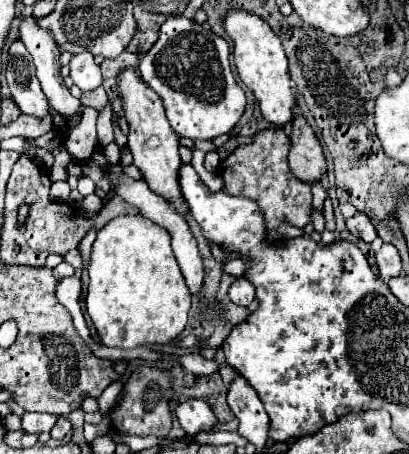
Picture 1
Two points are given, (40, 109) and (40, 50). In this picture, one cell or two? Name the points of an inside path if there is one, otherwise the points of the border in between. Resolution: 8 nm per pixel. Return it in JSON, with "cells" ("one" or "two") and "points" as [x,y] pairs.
{"cells":"two","points":[[19,38],[33,57],[36,77],[40,82],[44,95],[48,98],[49,106]]}

